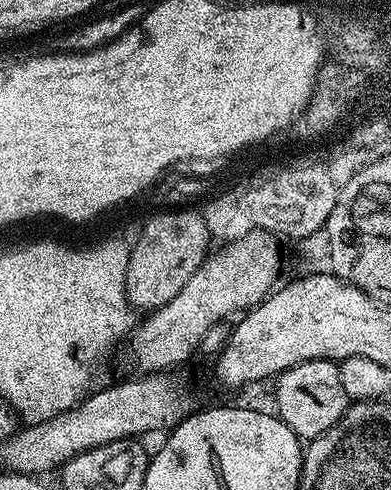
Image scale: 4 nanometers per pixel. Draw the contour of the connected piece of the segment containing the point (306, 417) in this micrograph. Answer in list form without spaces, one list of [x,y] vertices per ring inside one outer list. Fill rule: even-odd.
[[[307,361],[301,365],[295,365],[279,374],[275,378],[274,384],[276,384],[275,412],[287,423],[290,431],[294,431],[304,443],[322,435],[327,429],[332,429],[334,423],[338,423],[338,419],[342,419],[342,415],[348,410],[350,404],[350,399],[342,387],[340,365],[335,361]]]

